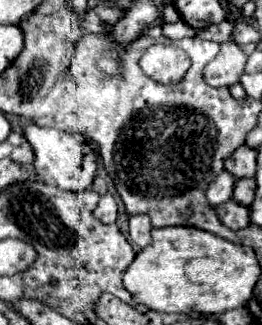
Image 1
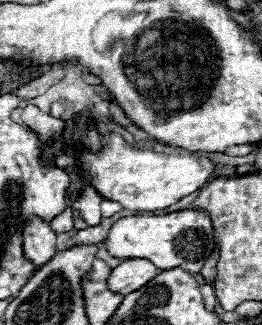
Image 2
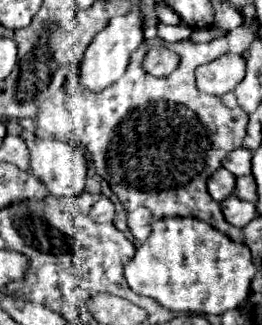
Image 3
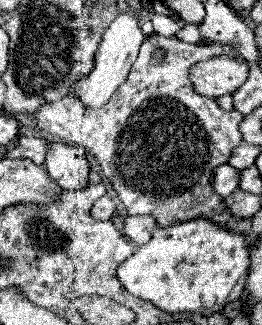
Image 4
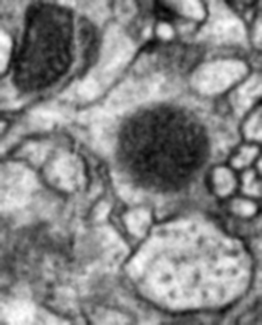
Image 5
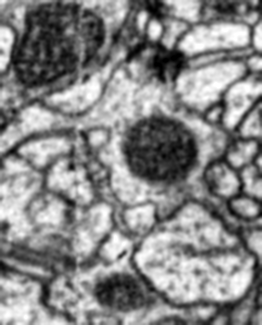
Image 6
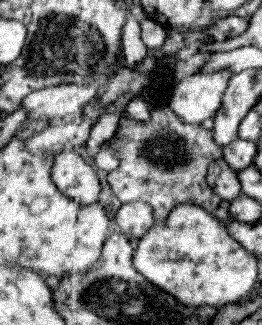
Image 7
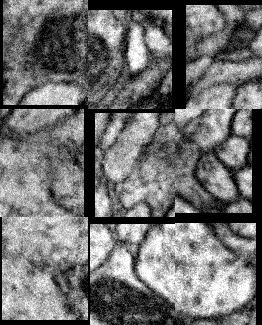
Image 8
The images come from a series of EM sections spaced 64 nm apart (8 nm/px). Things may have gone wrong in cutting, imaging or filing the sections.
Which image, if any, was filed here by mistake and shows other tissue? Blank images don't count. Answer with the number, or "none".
2

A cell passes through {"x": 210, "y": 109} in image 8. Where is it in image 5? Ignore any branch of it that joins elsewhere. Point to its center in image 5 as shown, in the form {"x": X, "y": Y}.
{"x": 247, "y": 95}

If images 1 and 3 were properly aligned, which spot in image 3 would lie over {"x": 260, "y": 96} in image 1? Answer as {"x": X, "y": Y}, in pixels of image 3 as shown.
{"x": 255, "y": 101}

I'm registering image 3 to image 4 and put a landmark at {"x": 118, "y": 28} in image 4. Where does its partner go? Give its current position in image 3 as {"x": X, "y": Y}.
{"x": 108, "y": 30}

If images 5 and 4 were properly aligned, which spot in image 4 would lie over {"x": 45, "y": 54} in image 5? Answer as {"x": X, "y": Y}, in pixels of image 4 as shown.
{"x": 43, "y": 50}

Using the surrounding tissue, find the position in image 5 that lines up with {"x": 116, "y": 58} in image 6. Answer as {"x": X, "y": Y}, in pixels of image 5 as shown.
{"x": 116, "y": 61}

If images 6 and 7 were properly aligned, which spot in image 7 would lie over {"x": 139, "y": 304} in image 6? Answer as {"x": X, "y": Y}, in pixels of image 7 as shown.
{"x": 137, "y": 310}

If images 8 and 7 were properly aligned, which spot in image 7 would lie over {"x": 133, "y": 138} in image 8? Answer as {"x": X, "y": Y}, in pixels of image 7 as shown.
{"x": 129, "y": 132}

